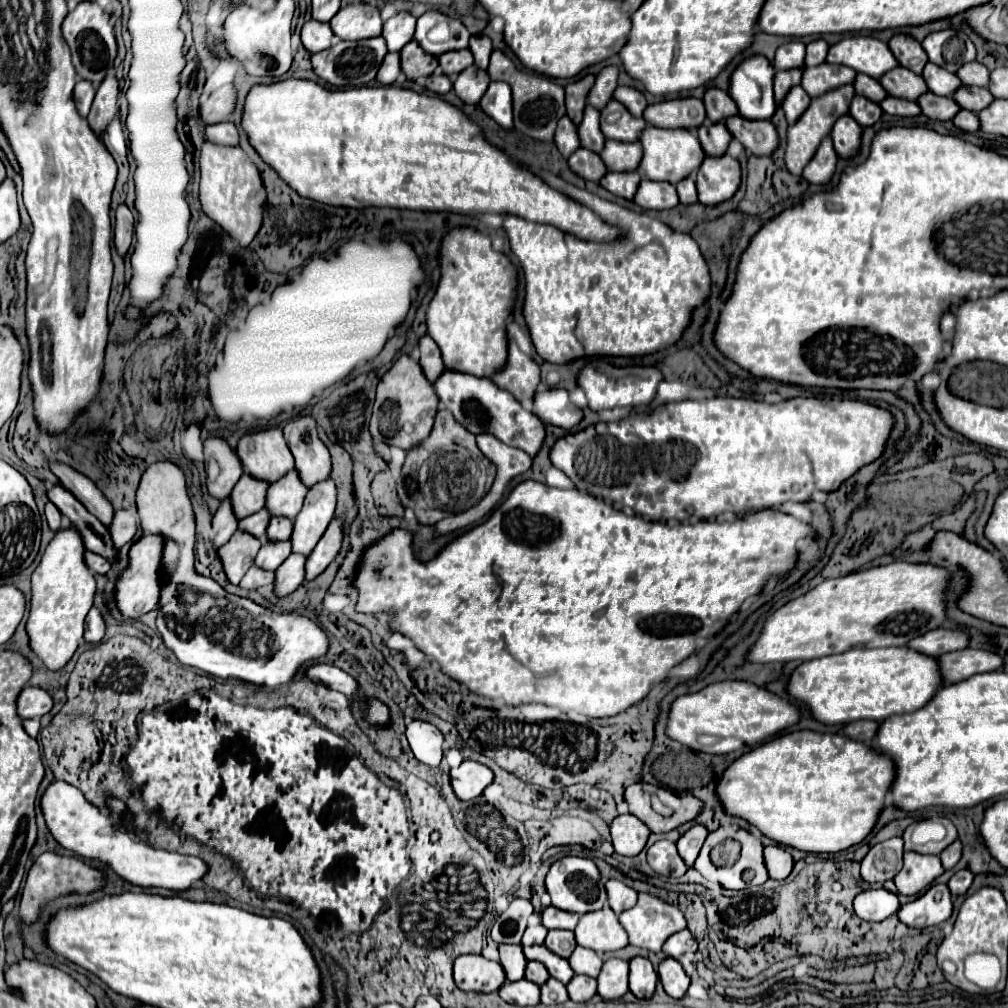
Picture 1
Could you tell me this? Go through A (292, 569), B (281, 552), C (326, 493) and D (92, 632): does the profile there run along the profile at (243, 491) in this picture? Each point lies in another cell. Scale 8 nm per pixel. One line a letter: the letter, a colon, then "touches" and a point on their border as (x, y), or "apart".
A: apart
B: apart
C: apart
D: apart

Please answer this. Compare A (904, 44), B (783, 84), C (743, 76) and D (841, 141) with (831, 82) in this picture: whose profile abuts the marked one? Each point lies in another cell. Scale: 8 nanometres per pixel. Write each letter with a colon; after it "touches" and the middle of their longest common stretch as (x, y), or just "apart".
A: apart
B: touches (801, 76)
C: apart
D: apart

